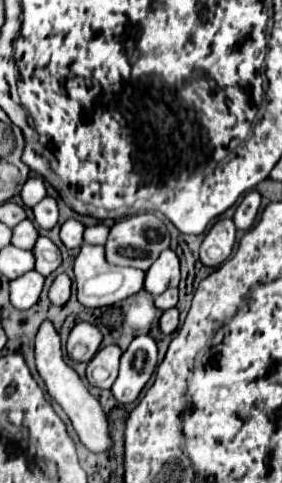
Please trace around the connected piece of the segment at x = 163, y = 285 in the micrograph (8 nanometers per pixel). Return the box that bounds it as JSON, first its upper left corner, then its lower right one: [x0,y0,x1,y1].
[145,249,181,297]

